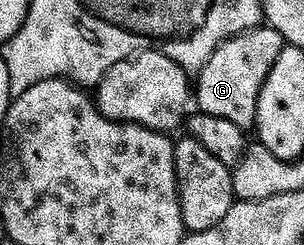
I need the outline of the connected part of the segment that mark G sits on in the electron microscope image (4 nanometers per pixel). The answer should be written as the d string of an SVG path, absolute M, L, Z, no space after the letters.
M261 25L253 30L245 31L234 39L227 39L218 50L211 55L205 67L201 67L194 79L194 103L197 108L211 115L226 117L226 121L234 121L234 125L248 129L256 122L256 98L278 57L280 50L286 46L284 38L272 27Z

